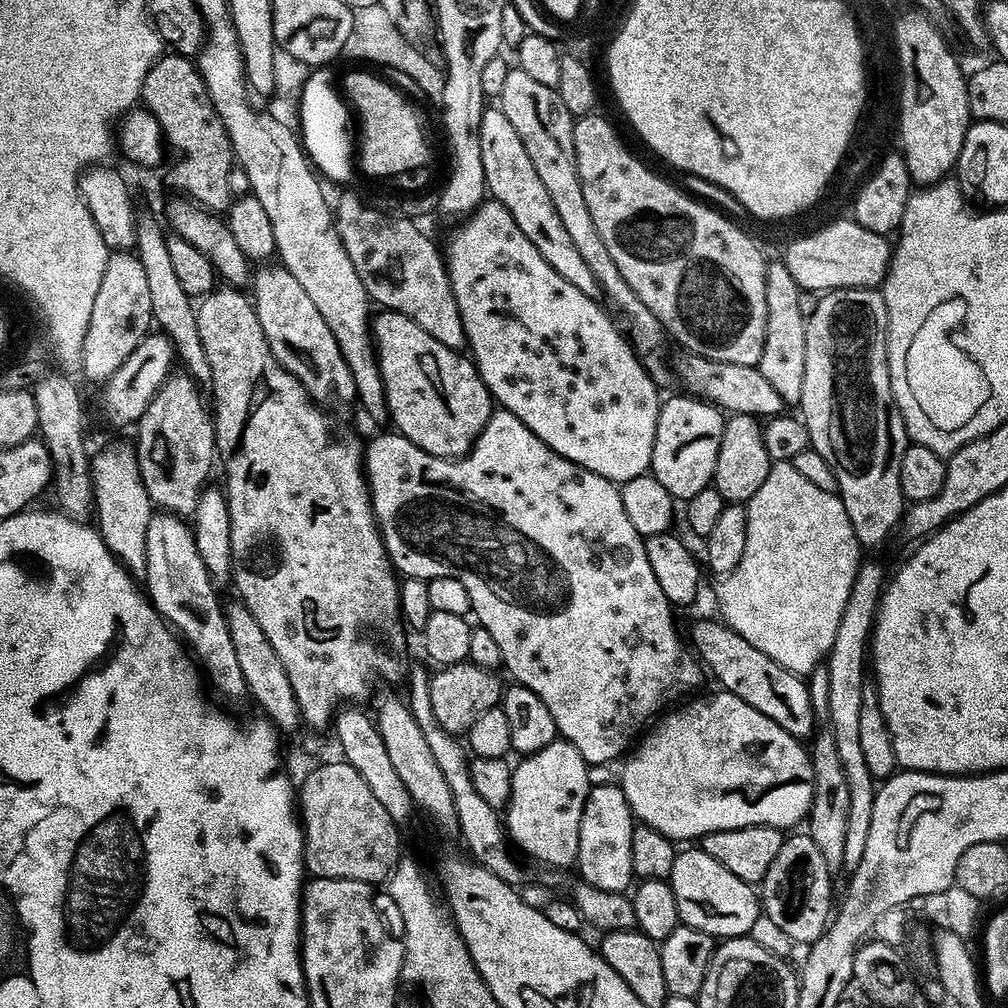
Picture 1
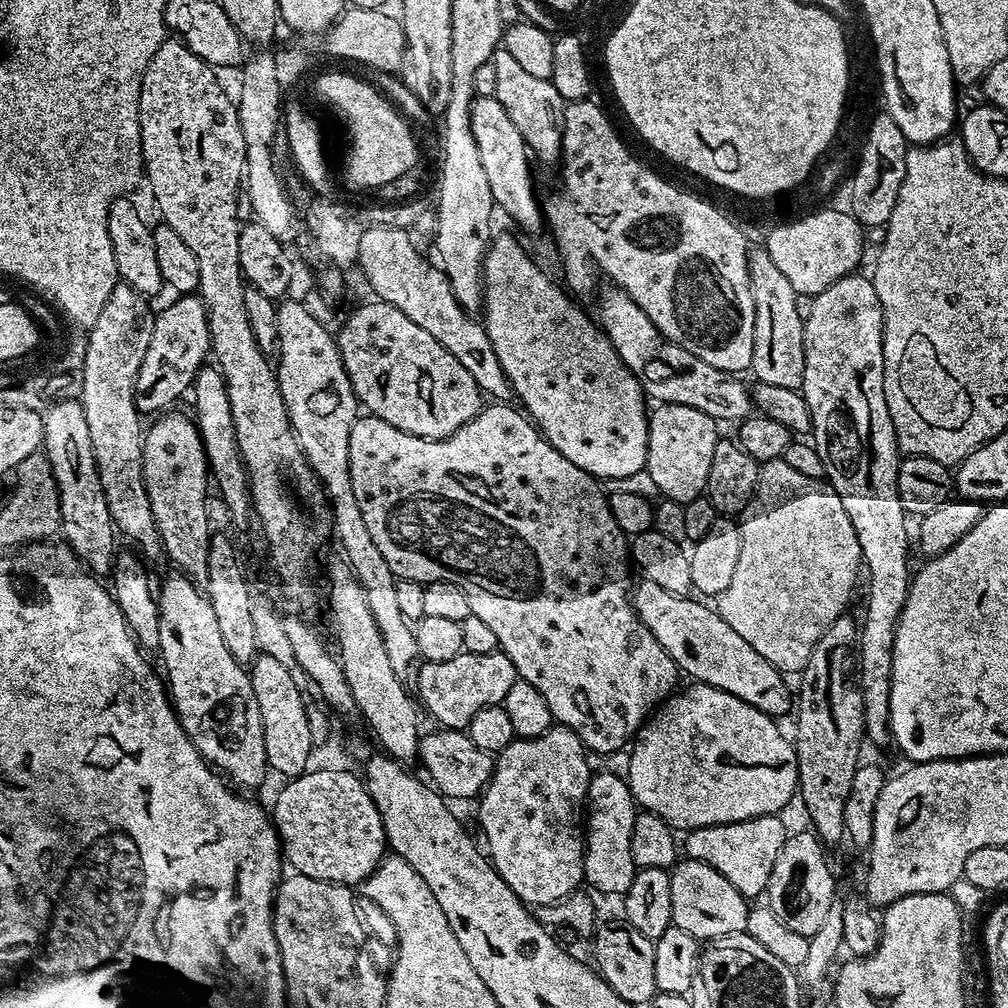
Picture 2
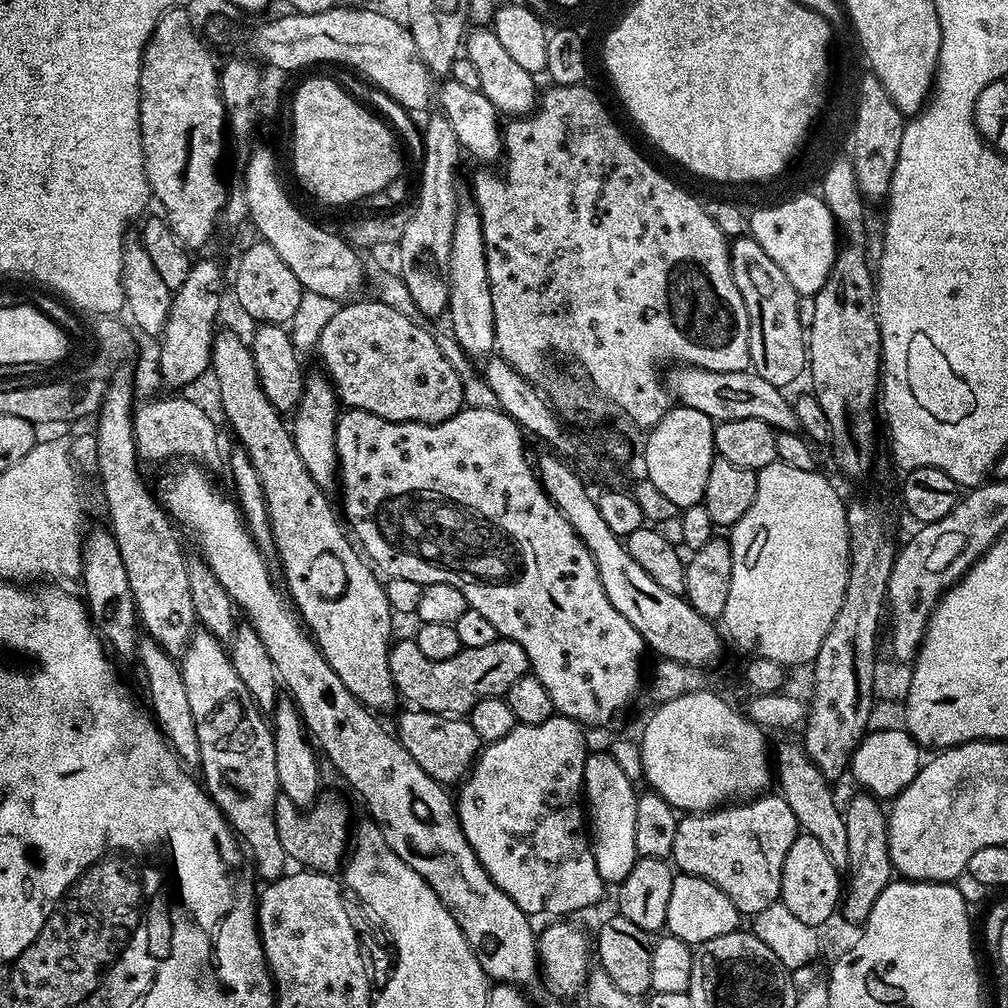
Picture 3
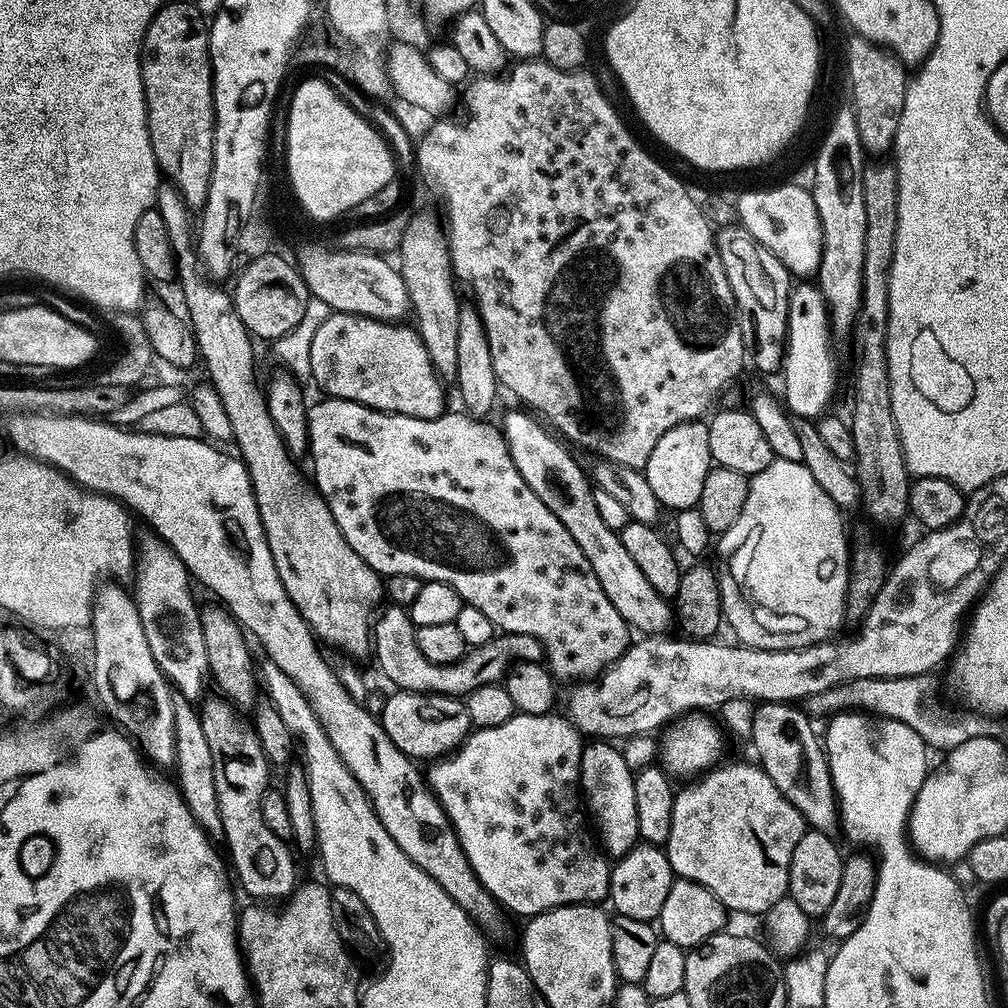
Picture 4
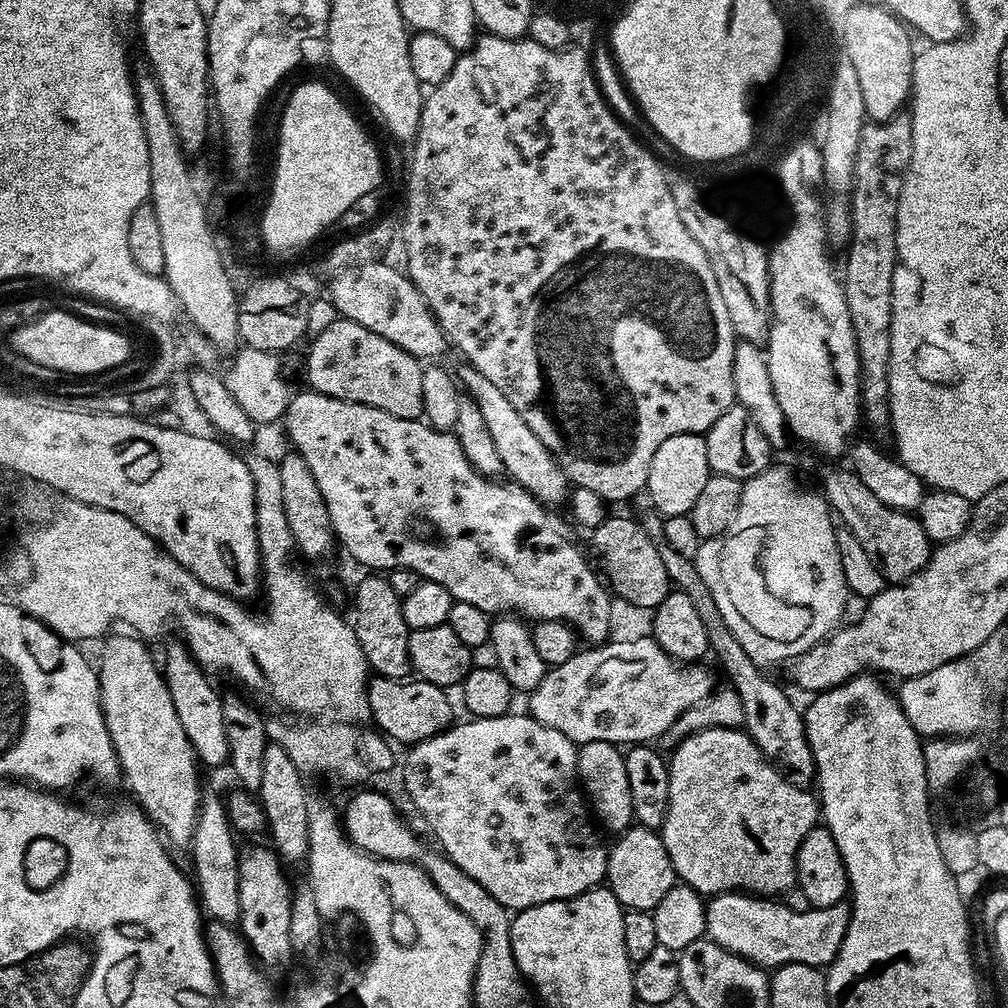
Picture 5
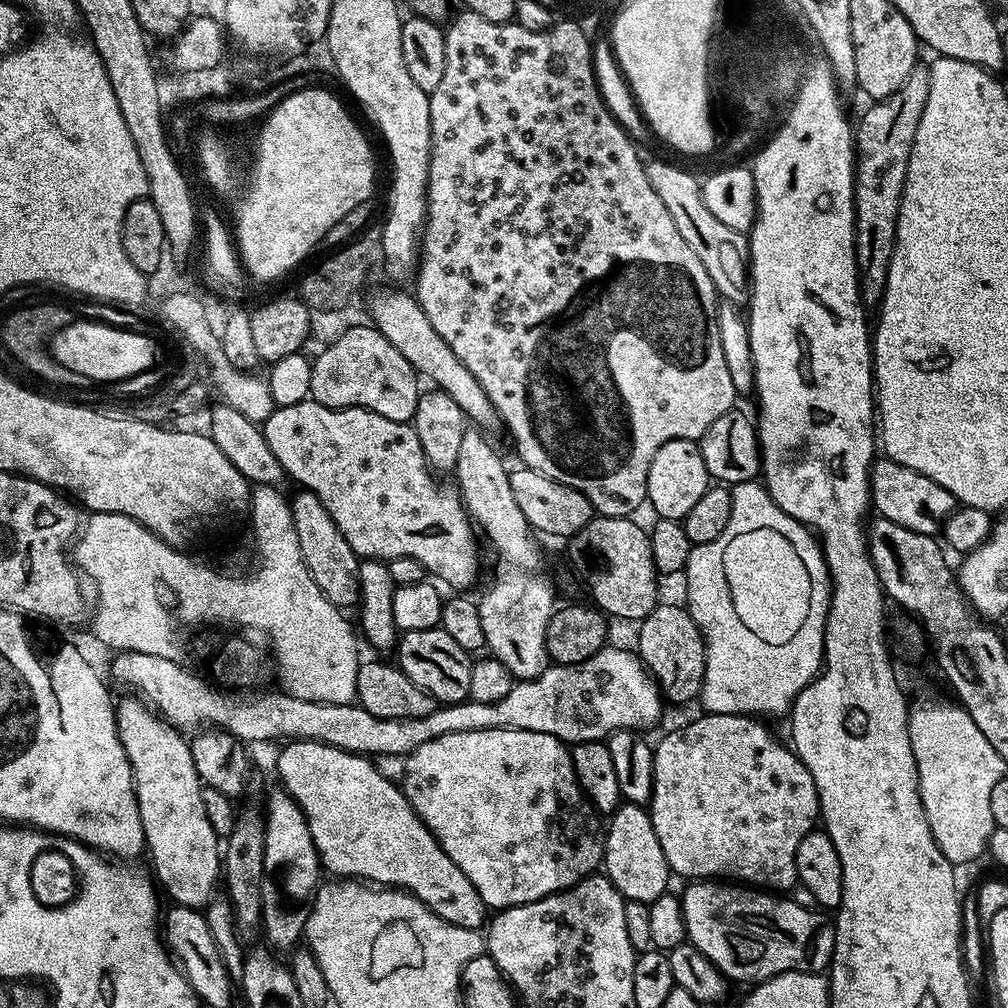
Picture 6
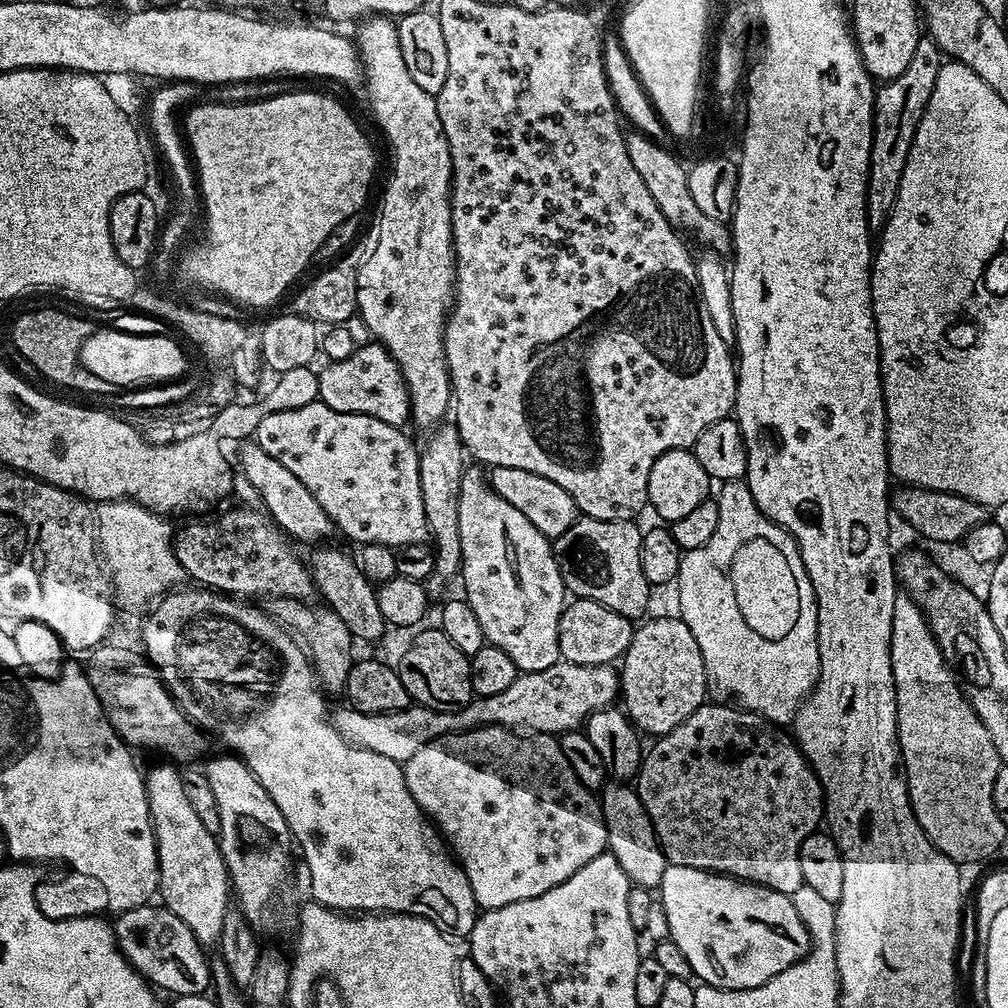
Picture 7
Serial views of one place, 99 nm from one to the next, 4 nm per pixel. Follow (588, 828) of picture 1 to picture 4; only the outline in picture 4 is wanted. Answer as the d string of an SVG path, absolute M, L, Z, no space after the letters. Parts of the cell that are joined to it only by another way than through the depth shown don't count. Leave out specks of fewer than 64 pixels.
M585 743L580 763L580 790L586 801L587 811L594 821L594 828L603 851L609 857L619 858L636 847L640 835L638 834L638 809L634 803L634 769L626 766L623 751L612 744L615 743Z

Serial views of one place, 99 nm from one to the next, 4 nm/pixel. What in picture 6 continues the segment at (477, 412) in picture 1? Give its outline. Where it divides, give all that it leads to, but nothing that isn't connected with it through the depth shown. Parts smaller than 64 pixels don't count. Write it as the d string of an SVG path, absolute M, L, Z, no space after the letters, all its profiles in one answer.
M375 326L367 327L346 329L329 348L314 356L311 399L331 408L365 408L382 414L382 418L407 424L416 412L422 391L421 385L416 385L418 374Z

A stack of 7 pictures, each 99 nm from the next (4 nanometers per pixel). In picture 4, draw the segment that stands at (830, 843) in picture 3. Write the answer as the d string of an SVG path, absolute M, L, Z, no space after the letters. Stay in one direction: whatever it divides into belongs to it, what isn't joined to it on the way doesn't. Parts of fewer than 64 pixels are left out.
M763 701L755 707L748 740L752 742L757 763L774 786L802 814L805 823L813 831L830 834L839 827L839 807L823 743L812 725L813 721L803 709L791 703Z

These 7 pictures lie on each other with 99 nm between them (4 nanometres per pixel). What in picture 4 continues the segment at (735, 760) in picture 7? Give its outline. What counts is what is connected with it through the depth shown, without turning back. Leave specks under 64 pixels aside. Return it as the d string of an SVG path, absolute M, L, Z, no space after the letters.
M756 762L751 764L721 763L699 778L693 779L674 798L674 814L670 818L670 838L666 845L668 861L679 879L706 886L729 913L759 912L765 914L779 899L788 895L790 858L794 846L804 837L805 820L778 790Z

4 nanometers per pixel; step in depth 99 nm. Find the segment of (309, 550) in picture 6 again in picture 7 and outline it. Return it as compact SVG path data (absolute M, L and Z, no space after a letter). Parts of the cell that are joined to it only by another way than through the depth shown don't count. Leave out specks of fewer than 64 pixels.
M324 542L312 552L310 559L310 571L312 582L318 596L325 600L323 602L333 614L345 623L346 629L357 640L380 640L386 631L386 625L382 618L382 610L378 606L376 588L371 580L362 574L360 567L356 565L355 555L350 551L343 552L340 548Z

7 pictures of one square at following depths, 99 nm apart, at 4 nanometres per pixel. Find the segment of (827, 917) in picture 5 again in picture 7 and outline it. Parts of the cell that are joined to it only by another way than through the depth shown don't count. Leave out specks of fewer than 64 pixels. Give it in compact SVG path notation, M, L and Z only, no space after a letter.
M669 864L666 874L662 874L658 902L666 910L670 939L678 946L678 950L682 950L682 954L686 954L691 975L700 984L726 990L762 986L762 982L770 982L770 978L803 960L812 947L808 928L802 918L798 918L795 899L748 880L738 880L734 876L707 872L701 868Z

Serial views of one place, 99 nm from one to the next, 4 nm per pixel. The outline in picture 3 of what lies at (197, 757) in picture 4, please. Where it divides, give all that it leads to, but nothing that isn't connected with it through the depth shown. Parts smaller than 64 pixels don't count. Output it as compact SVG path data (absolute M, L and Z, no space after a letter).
M147 634L137 639L134 660L140 663L140 668L144 671L144 680L148 683L148 698L152 702L150 712L157 728L181 762L188 766L199 765L198 730L194 730L194 714L190 711L190 702L186 695L186 686L182 683L179 663Z

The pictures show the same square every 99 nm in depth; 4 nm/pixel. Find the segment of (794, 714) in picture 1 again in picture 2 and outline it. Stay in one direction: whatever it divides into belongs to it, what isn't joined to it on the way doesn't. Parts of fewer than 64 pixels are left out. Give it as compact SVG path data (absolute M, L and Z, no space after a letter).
M641 579L639 585L633 587L630 599L632 607L638 613L640 621L647 626L647 629L653 634L655 640L670 658L676 664L677 669L684 675L688 674L694 678L695 683L702 683L714 686L716 689L726 690L728 694L740 698L748 705L754 706L756 709L762 710L768 716L773 718L781 718L787 711L791 711L794 700L792 692L788 690L787 684L784 682L785 677L780 670L767 662L766 658L759 654L746 638L742 638L742 634L738 634L736 630L731 629L730 624L720 616L719 611L710 608L705 601L696 599L692 600L690 596L672 595L662 586L655 585L654 582Z

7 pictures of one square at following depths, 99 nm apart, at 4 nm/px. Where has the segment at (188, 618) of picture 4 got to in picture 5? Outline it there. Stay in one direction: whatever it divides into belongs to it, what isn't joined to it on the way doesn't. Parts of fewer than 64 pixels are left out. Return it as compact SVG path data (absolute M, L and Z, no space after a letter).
M184 642L177 643L170 645L164 652L162 675L168 683L178 722L182 722L182 730L186 730L186 738L190 738L190 746L196 751L197 761L203 767L204 764L208 768L216 768L219 764L227 765L228 739L222 696L216 693L215 686L208 681L209 673L201 667L188 645Z

